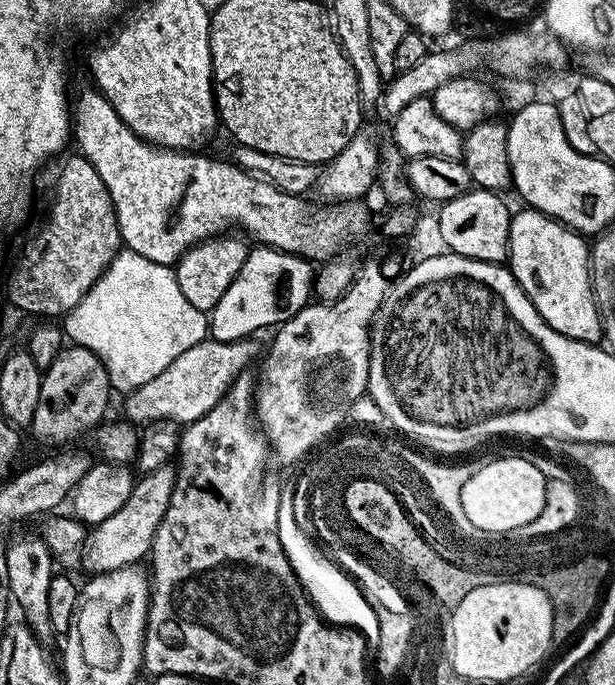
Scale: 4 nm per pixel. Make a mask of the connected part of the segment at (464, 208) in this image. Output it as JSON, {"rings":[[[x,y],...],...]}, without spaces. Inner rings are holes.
{"rings":[[[473,187],[466,194],[454,198],[450,202],[439,205],[440,212],[440,236],[444,239],[444,248],[453,252],[456,256],[474,258],[491,264],[504,264],[508,259],[508,239],[510,238],[510,222],[513,213],[508,212],[508,204],[505,197],[498,192],[488,192],[485,188]]]}

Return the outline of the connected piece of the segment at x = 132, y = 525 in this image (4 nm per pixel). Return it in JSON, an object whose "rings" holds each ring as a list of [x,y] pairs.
{"rings":[[[172,466],[143,473],[133,483],[130,498],[126,498],[126,506],[122,506],[118,514],[110,514],[106,522],[95,525],[87,533],[82,557],[83,567],[88,567],[89,573],[101,574],[139,565],[140,559],[143,556],[145,559],[152,551],[152,539],[166,514],[166,506],[170,504],[175,481],[176,469]]]}

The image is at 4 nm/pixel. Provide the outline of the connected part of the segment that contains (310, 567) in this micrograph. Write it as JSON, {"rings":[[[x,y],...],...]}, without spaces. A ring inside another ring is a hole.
{"rings":[[[286,486],[279,489],[280,505],[278,506],[278,538],[282,542],[282,550],[300,580],[300,585],[308,593],[308,599],[316,605],[316,611],[325,620],[336,626],[351,626],[364,637],[365,649],[375,650],[378,646],[378,618],[376,608],[366,597],[360,596],[356,604],[352,604],[352,592],[348,589],[349,577],[345,575],[337,563],[333,563],[322,551],[321,545],[302,527],[301,521],[293,515],[289,504],[292,492]]]}

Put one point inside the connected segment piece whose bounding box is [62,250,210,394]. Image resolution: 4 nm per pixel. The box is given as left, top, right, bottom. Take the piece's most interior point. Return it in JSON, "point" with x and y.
{"point":[135,320]}

